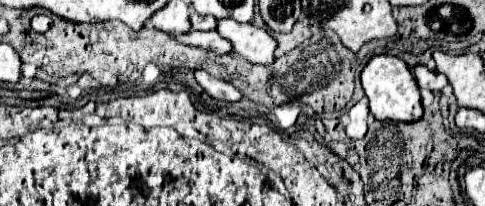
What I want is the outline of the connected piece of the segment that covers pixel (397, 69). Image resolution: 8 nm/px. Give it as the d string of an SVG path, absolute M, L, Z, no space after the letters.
M373 56L365 70L361 72L361 84L365 96L369 98L371 114L377 120L393 120L393 122L417 122L423 116L421 94L409 66L397 56Z

